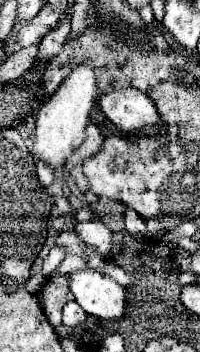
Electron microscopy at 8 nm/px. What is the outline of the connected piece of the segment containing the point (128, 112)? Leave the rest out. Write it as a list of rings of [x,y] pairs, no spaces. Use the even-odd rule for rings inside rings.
[[[134,87],[102,95],[100,107],[122,133],[138,133],[160,121],[152,99]]]

